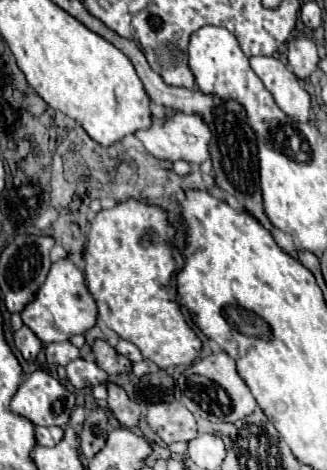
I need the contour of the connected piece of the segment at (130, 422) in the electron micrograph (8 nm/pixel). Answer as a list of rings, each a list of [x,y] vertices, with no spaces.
[[[107,384],[109,390],[109,398],[107,404],[111,408],[111,412],[115,414],[115,418],[119,420],[121,426],[127,428],[135,428],[139,424],[139,414],[141,414],[141,406],[133,400],[129,400],[129,396],[125,394],[125,390],[117,384]]]

